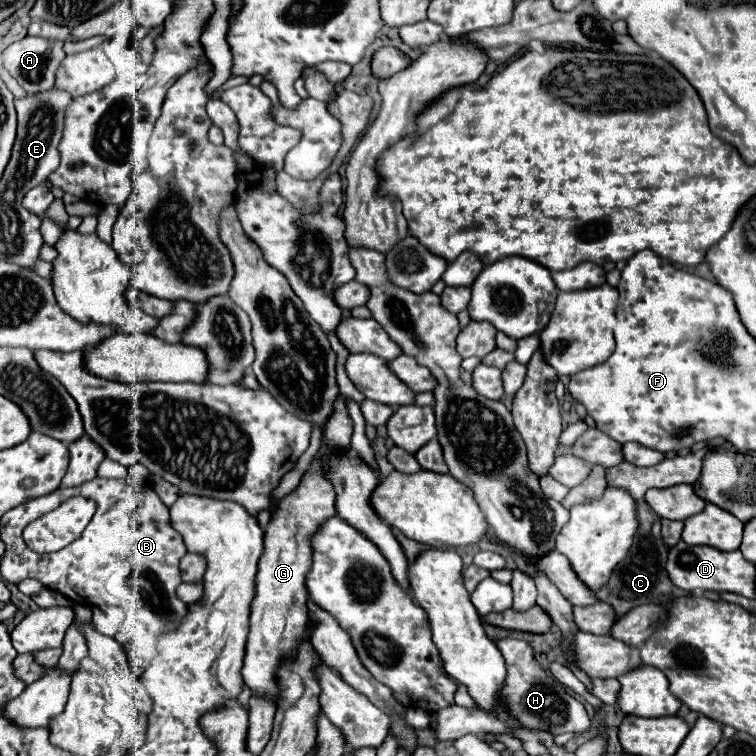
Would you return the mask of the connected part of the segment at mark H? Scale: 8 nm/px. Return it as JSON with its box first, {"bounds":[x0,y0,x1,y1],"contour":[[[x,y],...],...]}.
{"bounds":[498,640,592,734],"contour":[[[500,640],[498,648],[506,660],[508,668],[508,678],[506,678],[506,688],[502,690],[502,700],[510,708],[510,714],[514,720],[518,720],[526,728],[534,730],[546,730],[552,734],[564,734],[564,732],[574,732],[574,734],[584,734],[592,730],[592,720],[586,714],[584,706],[572,698],[554,678],[538,666],[534,660],[532,648],[522,642],[522,640]]]}

